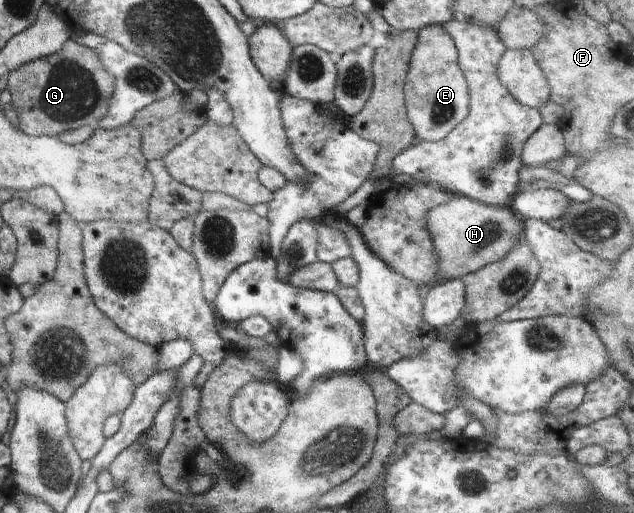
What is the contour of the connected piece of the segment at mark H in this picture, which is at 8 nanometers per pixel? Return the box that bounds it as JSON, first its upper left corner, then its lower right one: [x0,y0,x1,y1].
[425,194,525,282]

